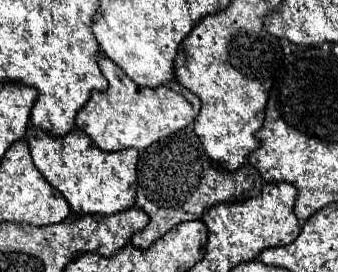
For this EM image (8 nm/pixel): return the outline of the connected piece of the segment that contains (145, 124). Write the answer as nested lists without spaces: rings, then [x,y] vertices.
[[[102,53],[98,57],[98,65],[110,85],[106,91],[92,91],[90,101],[76,115],[76,127],[82,129],[102,151],[120,151],[126,147],[142,151],[158,139],[184,129],[196,119],[200,99],[192,91],[184,89],[178,81],[168,81],[156,89],[150,89],[136,85],[114,61]]]

